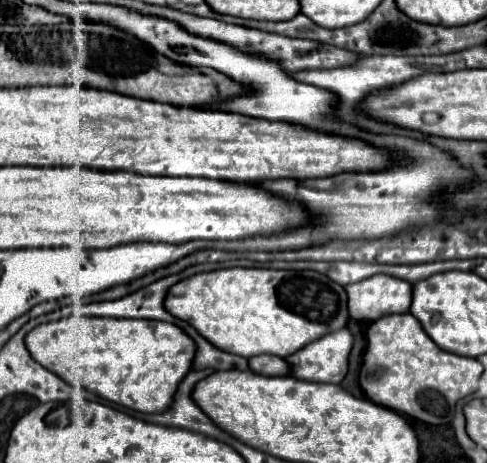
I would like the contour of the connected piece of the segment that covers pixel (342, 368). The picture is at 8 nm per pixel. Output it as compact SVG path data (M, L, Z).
M349 329L333 331L323 339L303 347L299 355L287 359L291 363L291 375L307 381L341 383L347 375L347 357L353 347L353 335Z

